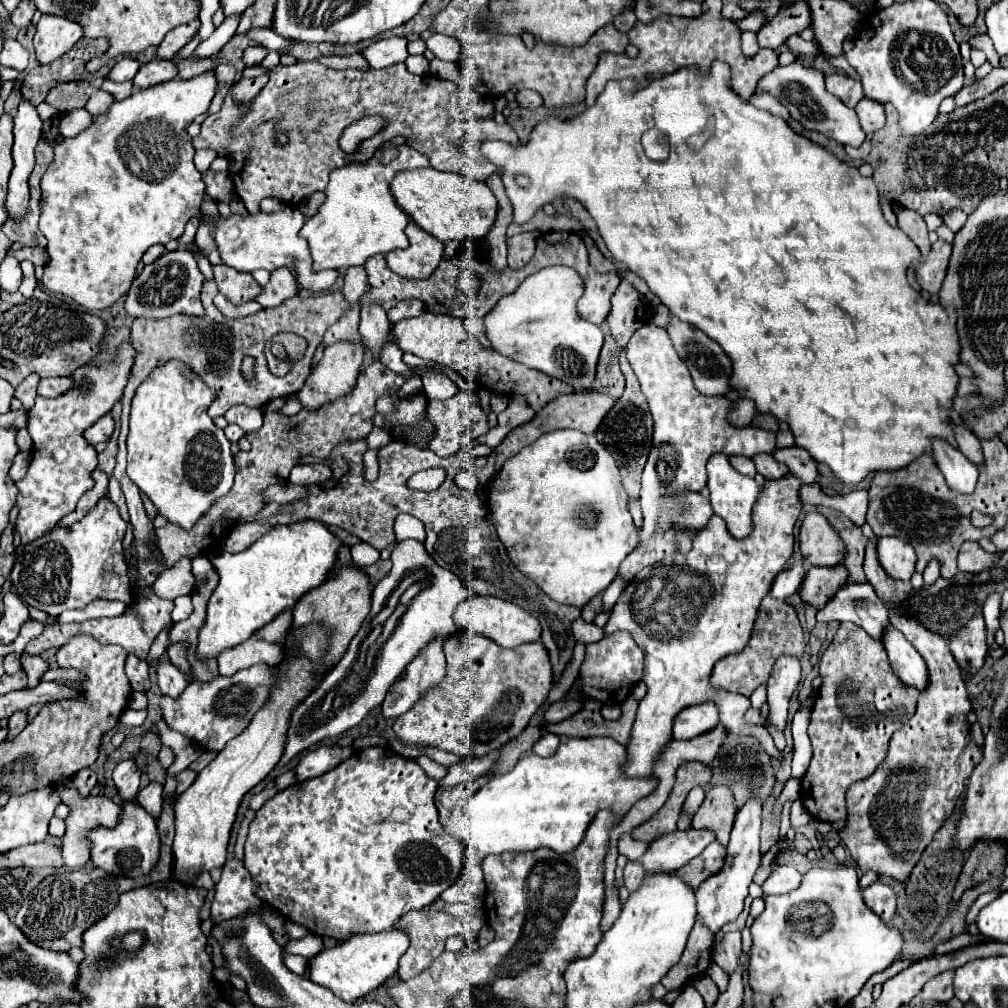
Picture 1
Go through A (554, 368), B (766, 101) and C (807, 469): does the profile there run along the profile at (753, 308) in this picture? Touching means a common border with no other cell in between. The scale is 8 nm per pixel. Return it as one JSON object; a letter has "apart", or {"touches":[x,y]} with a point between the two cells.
{"A":"apart","B":{"touches":[767,110]},"C":{"touches":[807,451]}}

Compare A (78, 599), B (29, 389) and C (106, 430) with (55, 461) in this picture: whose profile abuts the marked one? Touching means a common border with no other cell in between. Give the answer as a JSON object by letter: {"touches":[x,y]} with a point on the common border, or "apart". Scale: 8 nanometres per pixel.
{"A":{"touches":[40,536]},"B":{"touches":[33,403]},"C":{"touches":[89,427]}}

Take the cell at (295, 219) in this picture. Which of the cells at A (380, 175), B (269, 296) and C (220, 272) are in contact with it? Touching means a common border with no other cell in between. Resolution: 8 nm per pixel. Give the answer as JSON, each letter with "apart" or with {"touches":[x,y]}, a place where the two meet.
{"A":{"touches":[310,252]},"B":{"touches":[278,267]},"C":{"touches":[235,269]}}

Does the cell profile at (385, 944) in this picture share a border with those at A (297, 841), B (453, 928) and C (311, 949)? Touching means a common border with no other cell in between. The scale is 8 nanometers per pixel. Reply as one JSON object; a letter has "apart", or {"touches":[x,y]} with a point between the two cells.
{"A":{"touches":[367,932]},"B":{"touches":[406,948]},"C":{"touches":[316,954]}}

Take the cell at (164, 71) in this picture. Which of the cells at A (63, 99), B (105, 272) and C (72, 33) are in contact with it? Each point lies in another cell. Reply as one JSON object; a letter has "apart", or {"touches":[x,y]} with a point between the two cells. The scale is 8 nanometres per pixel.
{"A":"apart","B":{"touches":[156,83]},"C":"apart"}

